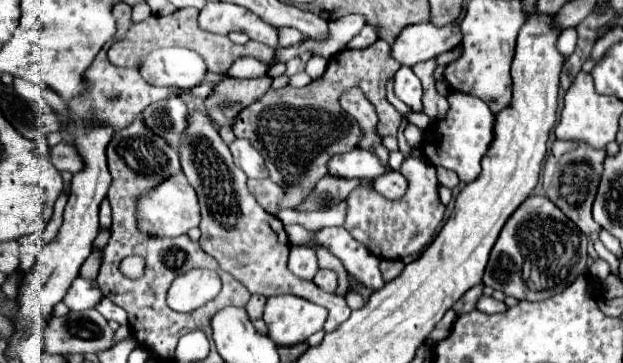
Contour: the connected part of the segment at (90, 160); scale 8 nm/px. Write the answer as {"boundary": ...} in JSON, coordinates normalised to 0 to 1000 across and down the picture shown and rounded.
{"boundary":[[[124,350],[120,366],[124,366],[120,399],[127,405],[127,421],[133,427],[136,466],[130,471],[130,482],[117,482],[114,532],[111,532],[111,554],[104,565],[101,620],[95,631],[91,658],[75,669],[66,686],[66,697],[56,719],[56,736],[40,758],[30,813],[27,813],[27,829],[34,840],[30,868],[40,879],[56,879],[63,895],[75,890],[75,879],[82,873],[85,840],[101,824],[101,813],[108,807],[108,791],[114,785],[114,769],[120,769],[127,758],[127,736],[146,702],[146,675],[159,636],[159,598],[156,598],[159,559],[169,548],[172,515],[178,504],[175,482],[172,482],[172,438],[169,438],[169,410],[181,377],[178,350],[156,350],[156,355]]]}

